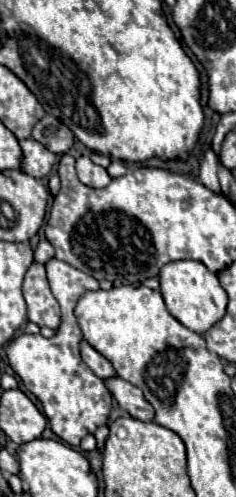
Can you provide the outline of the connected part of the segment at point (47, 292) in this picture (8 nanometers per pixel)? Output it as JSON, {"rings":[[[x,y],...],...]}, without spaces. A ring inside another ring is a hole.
{"rings":[[[34,262],[26,270],[22,292],[24,292],[26,304],[28,304],[28,320],[38,326],[48,326],[48,328],[56,330],[60,326],[62,312],[60,312],[58,300],[54,298],[50,286],[48,286],[46,270],[42,264]]]}

